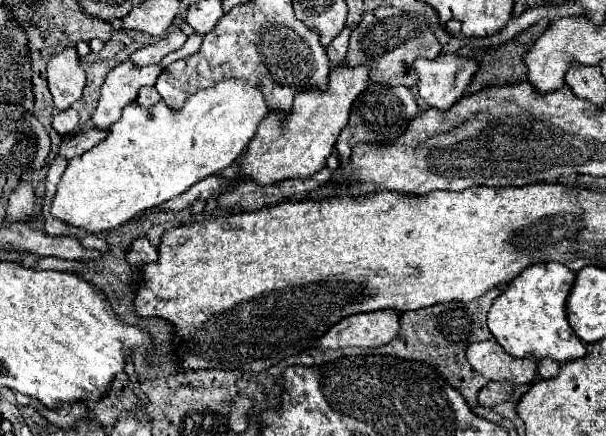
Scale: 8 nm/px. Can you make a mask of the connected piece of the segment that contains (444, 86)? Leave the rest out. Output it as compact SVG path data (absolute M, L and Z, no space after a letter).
M455 53L449 55L439 55L435 59L417 59L415 61L415 71L419 75L419 97L427 103L427 107L437 109L437 111L449 111L461 97L465 87L471 81L471 75L477 71L477 63L471 59L463 59Z

